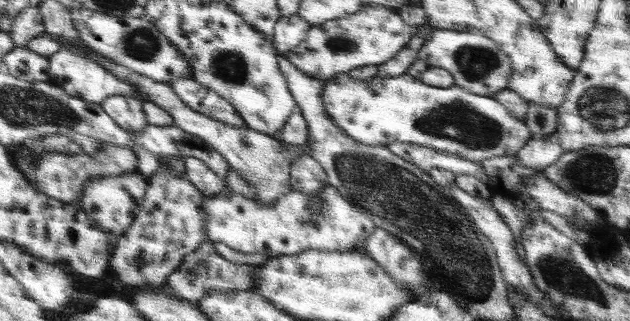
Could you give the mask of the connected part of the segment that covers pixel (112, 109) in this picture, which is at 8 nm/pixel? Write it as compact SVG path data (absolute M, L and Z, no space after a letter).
M111 95L102 103L102 109L128 132L142 132L148 126L147 117L143 108L143 100L136 96Z

